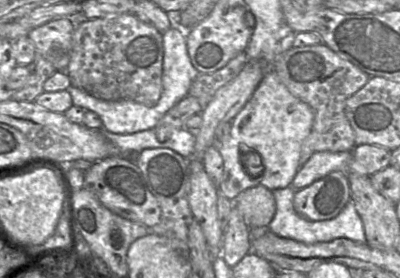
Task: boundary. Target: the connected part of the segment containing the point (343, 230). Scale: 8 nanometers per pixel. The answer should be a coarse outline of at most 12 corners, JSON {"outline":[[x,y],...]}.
{"outline":[[291,186],[273,190],[268,225],[281,238],[304,244],[346,238],[366,243],[351,200],[335,218],[310,221],[293,205]]}

